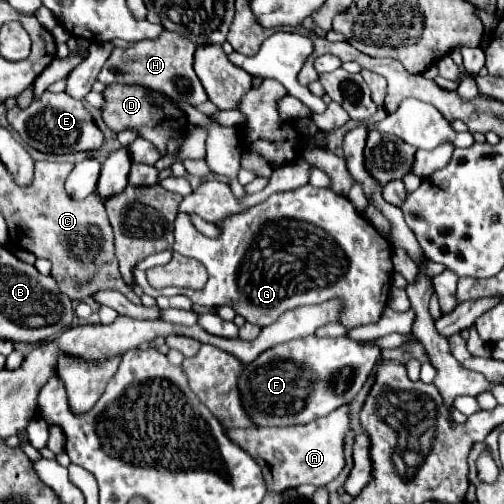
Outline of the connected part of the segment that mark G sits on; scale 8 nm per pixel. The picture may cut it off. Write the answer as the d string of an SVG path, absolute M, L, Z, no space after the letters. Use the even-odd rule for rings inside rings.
M303 185L293 191L275 193L241 213L227 215L221 219L219 227L219 237L205 237L191 225L187 215L179 215L175 219L173 247L143 259L133 271L143 293L151 297L185 295L199 307L229 305L257 327L271 325L289 309L331 299L343 303L339 323L345 329L377 323L381 319L389 295L387 285L393 273L391 245L347 197L329 189ZM175 251L207 267L209 281L201 291L149 287L145 271L169 263Z

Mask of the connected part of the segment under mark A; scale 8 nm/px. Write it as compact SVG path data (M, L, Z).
M349 407L337 409L333 413L329 413L327 417L321 417L317 421L311 421L307 425L291 425L291 427L269 427L269 429L257 429L257 427L247 427L247 429L227 429L227 437L237 443L243 451L247 451L257 465L261 467L265 485L267 485L267 493L271 495L279 495L285 493L287 489L297 489L299 485L315 485L315 487L323 487L329 481L333 481L339 471L345 465L345 457L343 457L343 437L349 429Z

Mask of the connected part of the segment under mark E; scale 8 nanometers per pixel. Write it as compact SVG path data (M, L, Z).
M43 93L41 99L33 101L27 109L11 109L7 111L9 125L17 131L23 143L29 147L43 151L43 153L77 153L77 151L93 151L99 149L103 143L101 129L93 123L87 109L81 105L81 101L73 101L65 93Z

